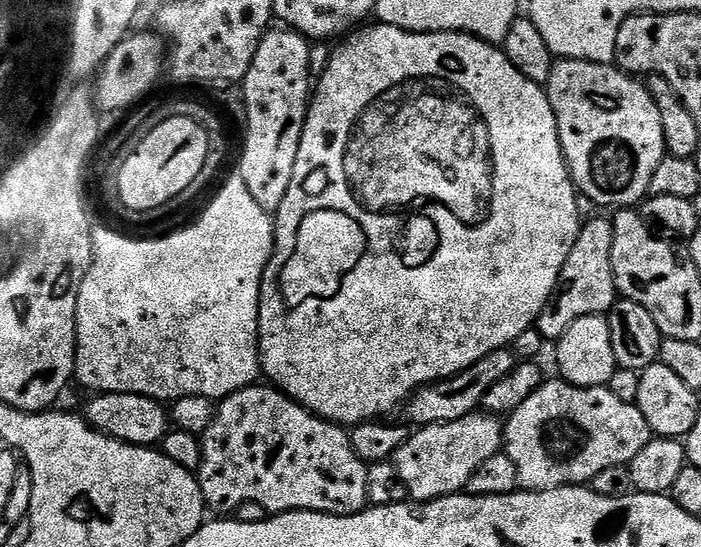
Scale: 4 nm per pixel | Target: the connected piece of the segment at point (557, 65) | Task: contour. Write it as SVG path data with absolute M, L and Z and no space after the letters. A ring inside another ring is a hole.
M557 59L548 75L546 91L554 110L568 174L579 195L611 210L628 210L639 205L648 196L650 178L654 176L658 162L664 160L666 155L662 114L658 114L658 106L654 106L654 98L648 93L647 87L612 64Z

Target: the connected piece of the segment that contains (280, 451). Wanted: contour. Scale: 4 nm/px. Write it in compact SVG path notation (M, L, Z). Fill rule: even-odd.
M260 387L243 388L234 394L230 394L225 400L219 401L215 405L215 416L200 441L202 460L200 462L198 479L200 481L200 489L204 495L205 505L211 511L213 508L216 511L213 513L216 514L235 513L241 504L257 504L258 506L262 506L265 513L268 514L275 514L277 512L321 512L322 514L330 514L331 516L353 516L369 507L368 495L366 494L368 465L364 463L362 458L358 458L358 454L354 454L351 435L341 425L334 424L331 420L323 420L321 416L314 415L314 413L309 412L307 408L297 404L295 400L285 396L283 392L277 390L275 387Z

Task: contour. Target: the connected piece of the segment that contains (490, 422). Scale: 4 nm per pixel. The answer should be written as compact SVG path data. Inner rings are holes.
M480 410L454 422L426 424L415 431L396 452L394 463L398 478L406 486L409 497L416 502L463 493L470 482L470 474L474 474L486 458L494 458L494 454L502 448L501 421Z

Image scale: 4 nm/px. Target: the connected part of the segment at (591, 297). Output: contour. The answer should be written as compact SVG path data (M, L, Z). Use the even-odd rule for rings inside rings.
M592 220L581 227L578 238L574 242L574 250L566 258L566 266L562 266L560 281L552 291L552 297L542 306L540 316L534 325L535 331L545 341L555 342L570 330L578 318L587 316L603 316L608 313L618 299L616 283L610 266L610 246L612 245L612 221Z

